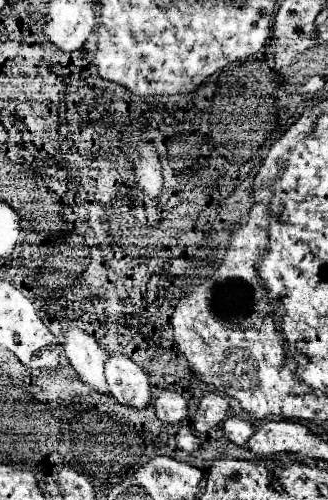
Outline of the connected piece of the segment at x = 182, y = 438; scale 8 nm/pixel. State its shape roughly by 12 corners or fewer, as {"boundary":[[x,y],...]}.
{"boundary":[[181,425],[175,441],[187,453],[201,445],[189,425]]}

